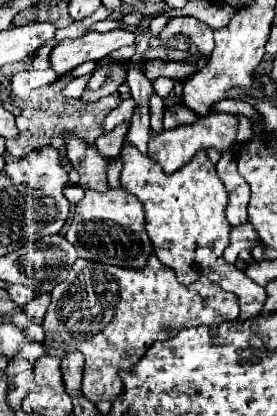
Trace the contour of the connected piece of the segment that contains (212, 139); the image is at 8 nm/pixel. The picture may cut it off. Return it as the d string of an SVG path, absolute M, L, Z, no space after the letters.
M213 112L211 116L199 118L193 124L183 124L175 130L167 130L167 132L153 136L149 140L149 158L153 158L163 168L165 174L173 174L183 164L187 164L187 160L191 160L195 156L195 152L199 152L199 150L217 148L217 150L225 152L235 142L235 136L237 136L237 116Z

